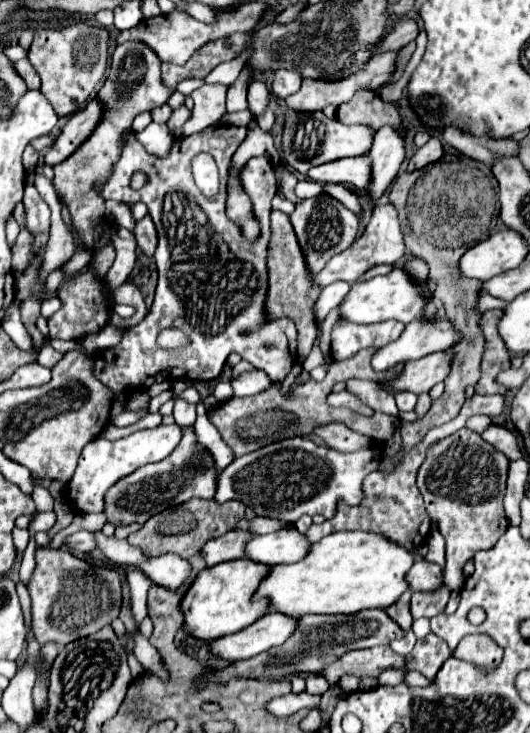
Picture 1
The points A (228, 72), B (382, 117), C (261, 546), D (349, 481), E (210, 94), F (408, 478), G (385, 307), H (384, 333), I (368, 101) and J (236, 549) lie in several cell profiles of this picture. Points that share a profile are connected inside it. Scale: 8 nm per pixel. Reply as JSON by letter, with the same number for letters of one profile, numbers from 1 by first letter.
{"A":1,"B":2,"C":3,"D":4,"E":5,"F":6,"G":7,"H":8,"I":2,"J":9}

